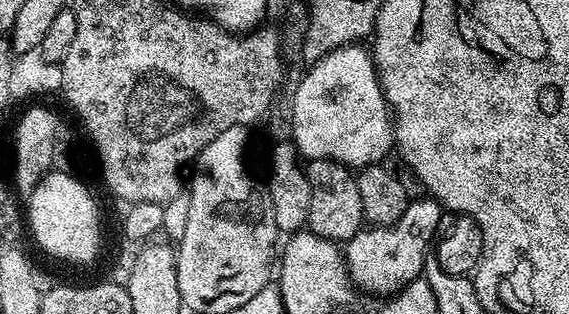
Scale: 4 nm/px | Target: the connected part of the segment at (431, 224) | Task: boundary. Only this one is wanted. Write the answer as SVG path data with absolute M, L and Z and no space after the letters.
M415 198L410 201L403 216L399 216L389 225L366 225L358 234L351 236L351 240L343 246L343 257L350 283L356 289L358 286L369 294L392 296L398 290L411 285L416 278L422 277L425 272L425 261L438 237L437 229L441 226L441 214L443 215L443 207L436 198Z

